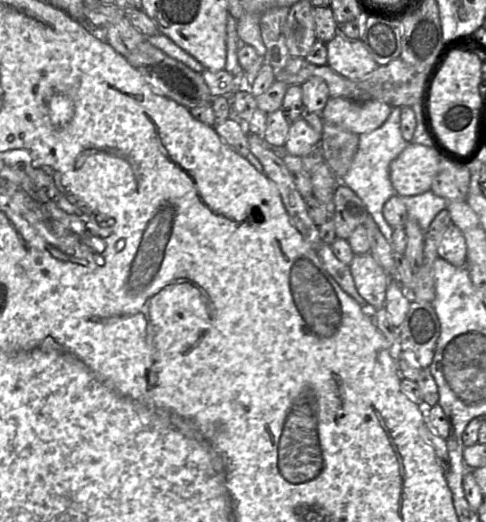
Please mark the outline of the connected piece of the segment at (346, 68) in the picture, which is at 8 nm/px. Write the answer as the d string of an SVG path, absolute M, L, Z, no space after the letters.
M337 32L326 48L327 64L344 77L362 78L378 66L360 39L349 39Z

